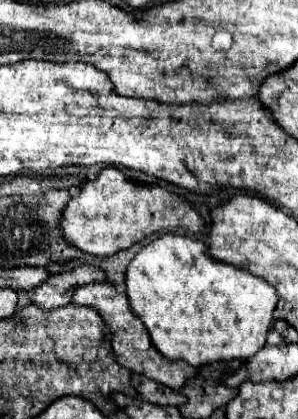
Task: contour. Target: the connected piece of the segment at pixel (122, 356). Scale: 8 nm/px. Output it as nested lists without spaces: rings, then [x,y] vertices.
[[[96,282],[96,284],[88,284],[88,286],[80,286],[80,290],[76,290],[76,296],[72,296],[72,302],[74,304],[86,304],[86,306],[92,306],[100,312],[100,316],[104,318],[108,330],[112,332],[112,350],[116,354],[116,360],[118,364],[126,366],[128,370],[132,372],[138,372],[138,374],[144,374],[146,378],[152,378],[172,390],[180,390],[184,388],[186,380],[198,376],[198,370],[194,374],[194,368],[188,366],[186,362],[174,362],[174,360],[168,360],[164,358],[154,346],[152,346],[152,340],[148,340],[148,330],[146,326],[134,316],[132,308],[130,308],[130,302],[126,298],[126,294],[118,294],[116,288],[108,282]]]

